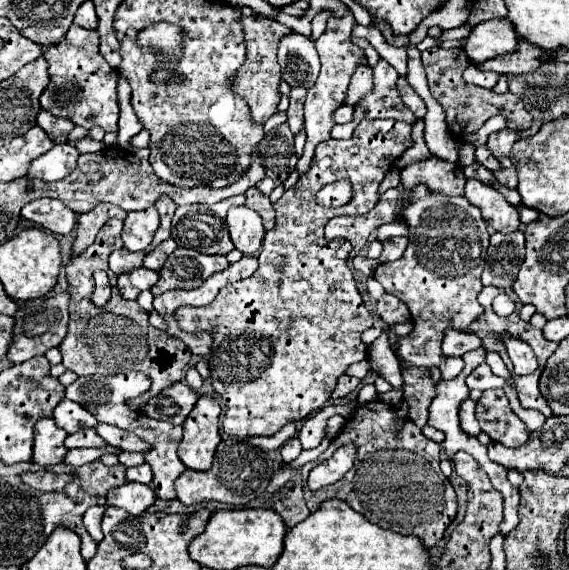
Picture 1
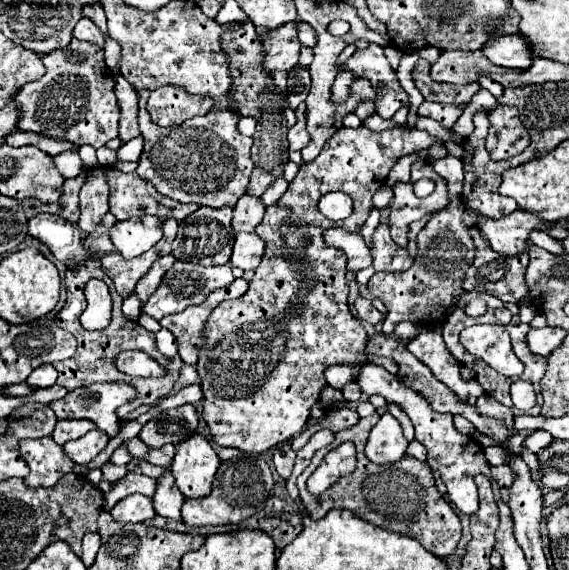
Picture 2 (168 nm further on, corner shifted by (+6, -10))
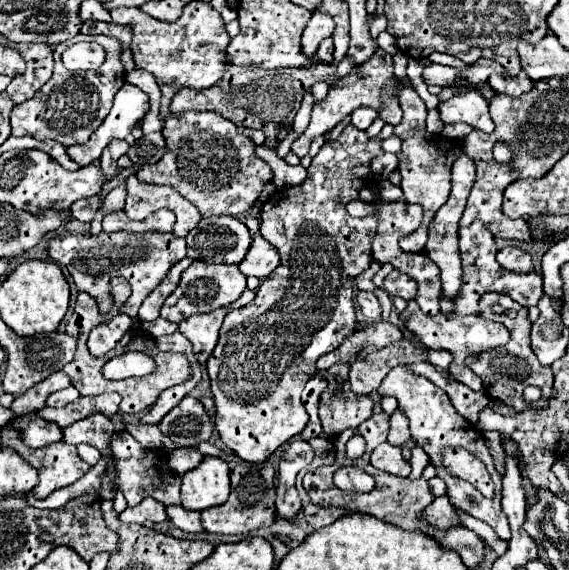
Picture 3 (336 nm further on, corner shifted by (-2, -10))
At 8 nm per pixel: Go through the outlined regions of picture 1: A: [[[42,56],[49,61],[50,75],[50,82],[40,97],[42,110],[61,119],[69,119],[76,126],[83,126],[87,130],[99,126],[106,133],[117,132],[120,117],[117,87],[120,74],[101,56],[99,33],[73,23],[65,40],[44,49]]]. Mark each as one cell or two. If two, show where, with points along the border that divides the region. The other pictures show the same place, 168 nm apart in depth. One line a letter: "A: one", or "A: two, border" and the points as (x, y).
A: one

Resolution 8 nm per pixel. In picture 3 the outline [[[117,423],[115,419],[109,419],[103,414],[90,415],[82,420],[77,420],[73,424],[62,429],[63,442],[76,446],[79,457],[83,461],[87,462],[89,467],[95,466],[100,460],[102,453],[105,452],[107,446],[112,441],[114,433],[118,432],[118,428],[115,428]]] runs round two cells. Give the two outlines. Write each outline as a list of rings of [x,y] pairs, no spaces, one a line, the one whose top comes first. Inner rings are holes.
[[[103,414],[90,415],[63,428],[62,440],[76,447],[79,444],[89,444],[105,452],[114,433],[118,432],[118,428],[115,428],[113,423],[117,423],[115,419],[109,419]]]
[[[79,444],[76,448],[78,450],[79,457],[81,457],[83,461],[87,462],[89,467],[95,466],[103,453],[95,448],[95,446],[90,446],[89,444]]]

